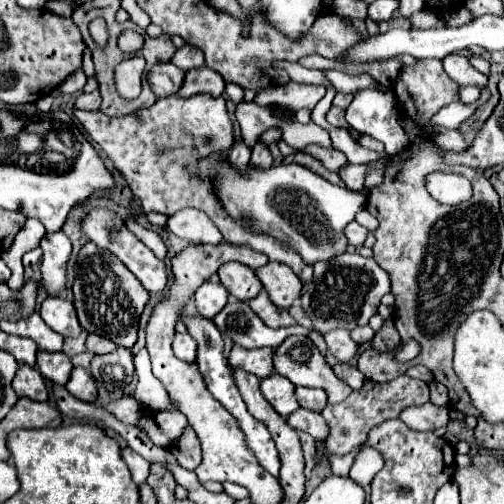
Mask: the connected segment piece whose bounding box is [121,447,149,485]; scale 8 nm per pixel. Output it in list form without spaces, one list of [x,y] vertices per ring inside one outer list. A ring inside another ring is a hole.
[[[129,447],[121,449],[121,455],[123,455],[125,463],[129,465],[129,471],[131,471],[131,475],[133,475],[133,481],[135,481],[137,485],[141,485],[141,483],[149,477],[149,463],[147,463],[139,453],[135,453],[135,451],[129,449]]]

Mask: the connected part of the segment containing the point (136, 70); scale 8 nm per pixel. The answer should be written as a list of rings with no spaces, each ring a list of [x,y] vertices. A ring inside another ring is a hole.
[[[133,55],[131,59],[125,59],[115,67],[115,87],[119,97],[123,99],[139,97],[143,69],[145,69],[145,61],[141,59],[141,55]]]

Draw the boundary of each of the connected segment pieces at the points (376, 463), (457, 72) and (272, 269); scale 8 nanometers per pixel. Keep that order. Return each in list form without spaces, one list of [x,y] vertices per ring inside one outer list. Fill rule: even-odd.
[[[363,447],[357,457],[355,457],[355,463],[349,471],[349,475],[353,477],[353,481],[357,481],[359,485],[369,485],[371,479],[383,469],[385,461],[383,461],[383,455],[381,451],[377,451],[372,447]]]
[[[447,55],[443,59],[445,65],[445,73],[459,85],[477,85],[477,87],[485,87],[487,85],[487,77],[483,73],[479,73],[465,55]]]
[[[271,261],[265,267],[257,269],[255,273],[261,279],[265,291],[269,293],[269,299],[277,307],[289,309],[293,305],[293,301],[299,297],[301,281],[299,281],[299,277],[293,273],[293,269],[289,265]]]

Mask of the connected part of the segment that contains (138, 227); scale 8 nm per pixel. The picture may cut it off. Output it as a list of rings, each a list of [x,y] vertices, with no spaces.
[[[129,215],[127,227],[129,227],[129,229],[155,253],[157,259],[165,259],[165,257],[167,257],[167,245],[165,245],[165,241],[161,239],[161,235],[155,233],[153,229],[145,229],[145,227],[137,221],[135,215]]]

